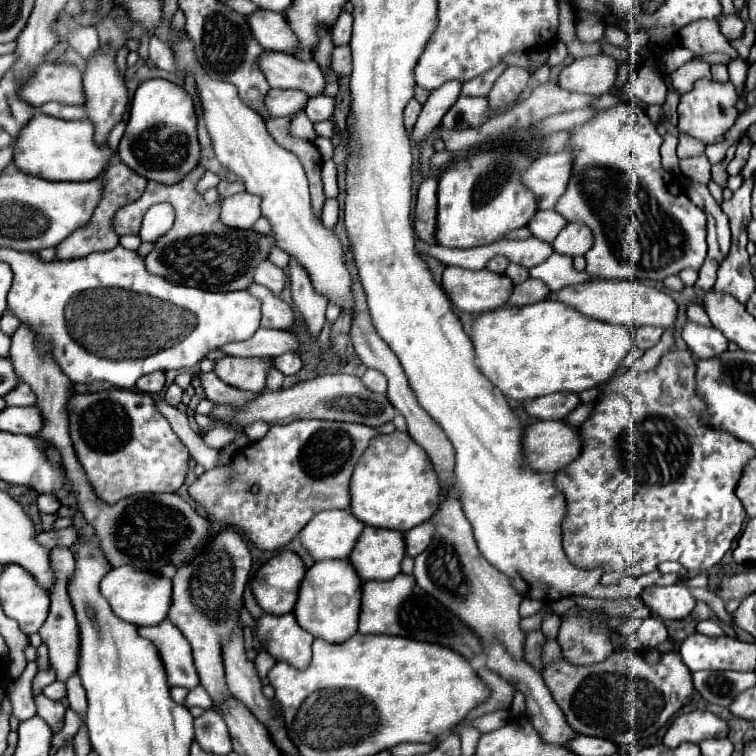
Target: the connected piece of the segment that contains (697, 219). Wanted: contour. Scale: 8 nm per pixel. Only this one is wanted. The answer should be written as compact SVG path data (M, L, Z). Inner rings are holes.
M620 102L612 108L600 110L588 122L570 130L566 150L572 154L572 176L568 188L554 206L560 216L586 224L594 234L594 246L586 254L586 272L614 280L614 278L636 278L636 280L662 280L678 274L684 268L702 268L706 258L706 214L682 192L682 186L672 176L666 178L666 170L660 164L662 136L656 124L646 112L628 102ZM638 228L644 230L644 246L638 238Z

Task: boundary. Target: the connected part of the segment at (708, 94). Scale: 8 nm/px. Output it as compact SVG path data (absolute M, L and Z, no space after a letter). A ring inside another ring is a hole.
M698 80L694 88L686 94L680 96L680 106L678 106L678 130L680 134L688 134L696 140L700 140L704 146L722 142L726 132L736 124L738 110L736 110L736 92L730 82L720 84L716 80Z

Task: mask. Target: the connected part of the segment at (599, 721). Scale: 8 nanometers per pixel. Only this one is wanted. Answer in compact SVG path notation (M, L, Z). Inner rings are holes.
M616 650L610 658L594 666L570 666L562 658L546 666L542 670L542 676L552 692L552 698L564 712L566 722L574 732L606 738L612 740L616 746L628 746L646 736L656 734L684 704L692 702L692 692L694 692L690 682L690 670L686 670L684 662L674 652L666 652L662 662L658 664L646 664L640 656L628 650Z

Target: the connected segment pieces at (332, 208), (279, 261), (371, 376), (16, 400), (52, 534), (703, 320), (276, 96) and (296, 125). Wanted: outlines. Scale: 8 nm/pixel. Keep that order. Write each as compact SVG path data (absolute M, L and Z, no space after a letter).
M328 198L324 202L322 222L324 222L324 226L330 226L330 228L336 226L336 222L338 222L338 202L336 202L336 198Z
M274 246L274 248L270 248L270 252L268 252L268 260L270 260L272 264L284 268L284 266L288 266L288 260L290 260L290 258L286 256L286 252L282 252L282 250L278 250L278 248Z
M366 370L366 374L362 376L362 382L368 390L372 390L376 394L386 392L386 378L382 378L382 374L378 374L378 370Z
M24 382L14 392L10 392L4 400L8 406L34 406L36 404L36 396L34 396L32 388Z
M64 528L64 530L50 530L50 532L38 532L36 534L38 544L52 550L52 548L70 548L78 540L76 528Z
M688 304L688 308L686 308L686 316L688 316L688 320L692 320L692 322L696 322L696 324L702 324L702 326L712 326L710 324L710 320L706 318L706 312L702 310L702 306L700 304Z
M270 90L266 96L266 108L272 118L292 116L298 110L304 110L308 96L302 90Z
M306 112L304 114L298 114L298 116L294 116L294 120L290 122L290 134L294 136L294 138L302 138L302 140L310 140L310 142L314 142L314 138L316 138L316 132L314 132L314 126L312 126L312 122L308 120L308 116L306 116Z

